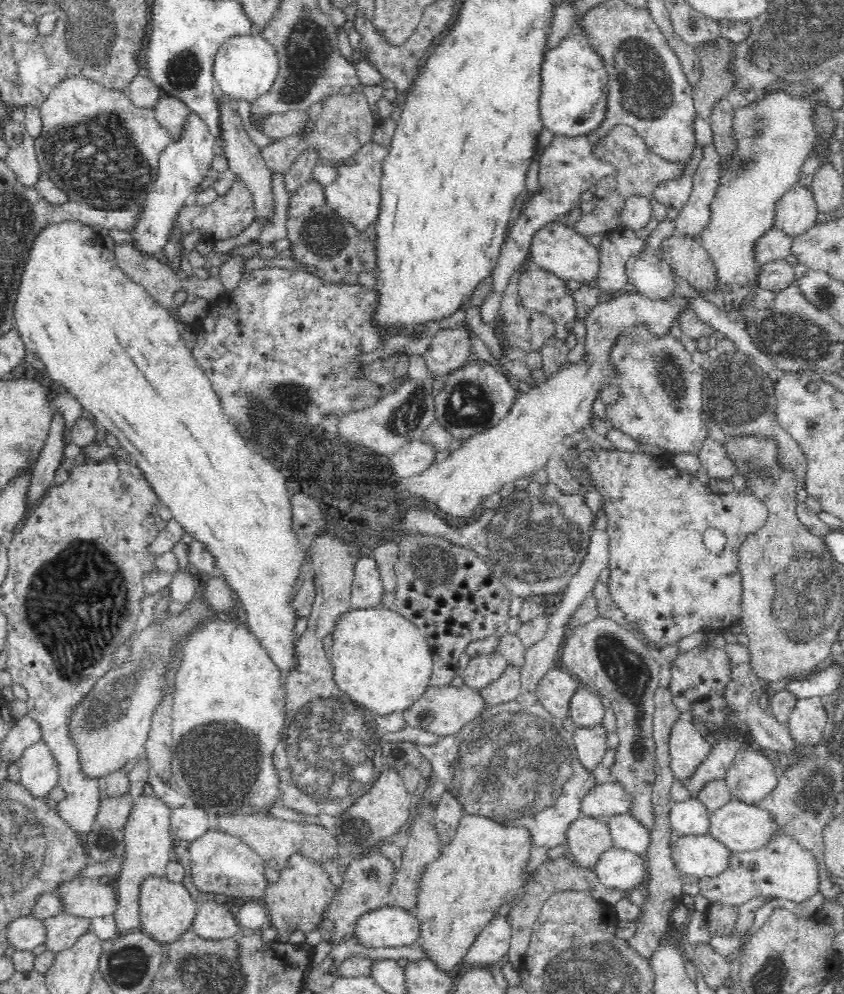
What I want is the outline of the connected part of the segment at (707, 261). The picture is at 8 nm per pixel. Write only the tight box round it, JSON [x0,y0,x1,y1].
[660,233,716,290]

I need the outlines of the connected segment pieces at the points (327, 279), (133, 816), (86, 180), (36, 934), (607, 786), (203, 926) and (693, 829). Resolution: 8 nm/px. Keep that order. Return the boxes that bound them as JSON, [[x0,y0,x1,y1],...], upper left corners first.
[[286,180,376,286],[115,795,176,933],[33,74,172,210],[5,916,45,951],[580,780,631,819],[191,900,239,939],[668,798,709,837]]

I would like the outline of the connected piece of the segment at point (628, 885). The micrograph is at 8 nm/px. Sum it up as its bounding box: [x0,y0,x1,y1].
[591,847,646,892]

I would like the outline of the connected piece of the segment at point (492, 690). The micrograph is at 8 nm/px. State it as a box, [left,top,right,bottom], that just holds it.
[480,664,522,706]

